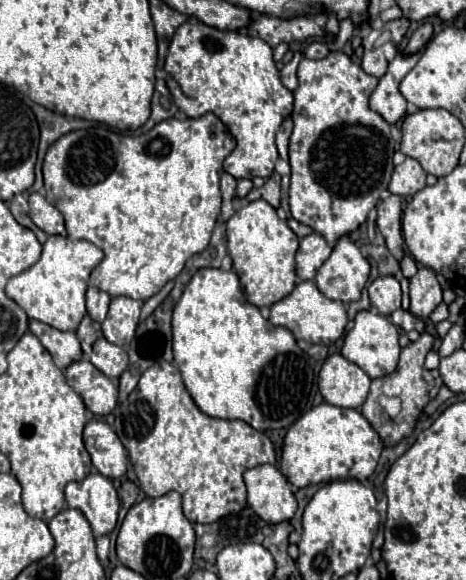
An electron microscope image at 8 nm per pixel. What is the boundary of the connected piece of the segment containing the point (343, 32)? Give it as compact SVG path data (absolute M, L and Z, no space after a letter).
M348 17L348 19L342 19L342 21L340 21L340 31L338 31L336 43L332 43L332 49L342 49L344 43L352 37L352 33L354 33L354 23L352 23L352 19L350 19L350 17Z

